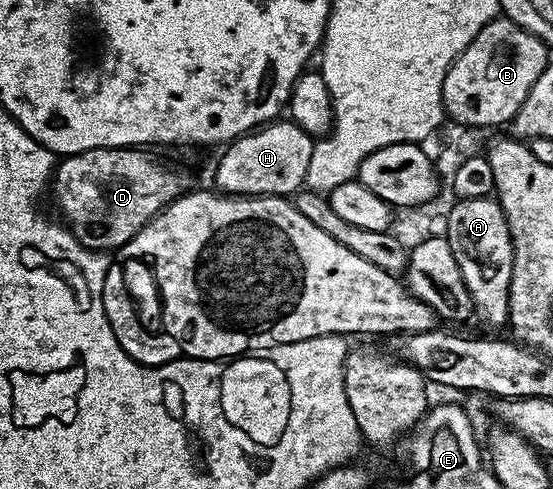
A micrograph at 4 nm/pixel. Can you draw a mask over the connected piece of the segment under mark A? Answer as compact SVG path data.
M492 196L479 199L457 199L447 209L447 231L445 238L449 241L451 255L455 255L455 263L459 263L459 271L463 275L463 283L467 283L467 291L473 300L476 316L481 316L485 325L504 326L509 319L509 288L511 287L511 267L513 266L513 240L507 227L507 219L499 204Z

